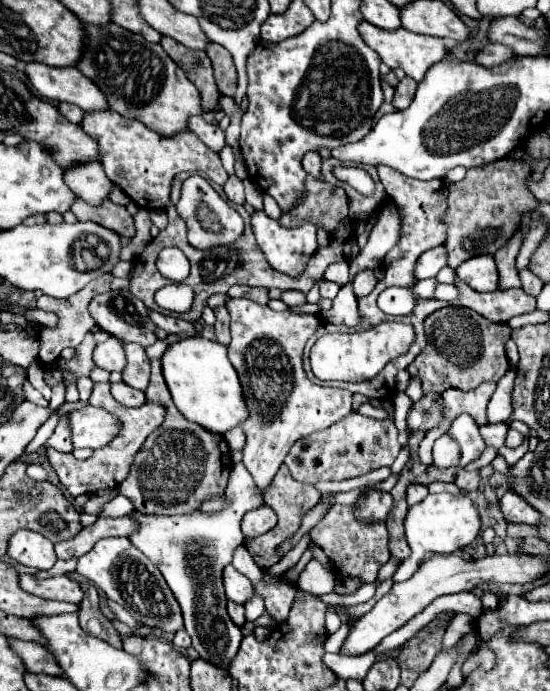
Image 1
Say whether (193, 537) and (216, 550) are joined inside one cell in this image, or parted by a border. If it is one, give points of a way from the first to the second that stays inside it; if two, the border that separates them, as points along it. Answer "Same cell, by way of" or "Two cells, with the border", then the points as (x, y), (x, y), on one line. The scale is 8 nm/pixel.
Same cell, by way of (209, 542)

